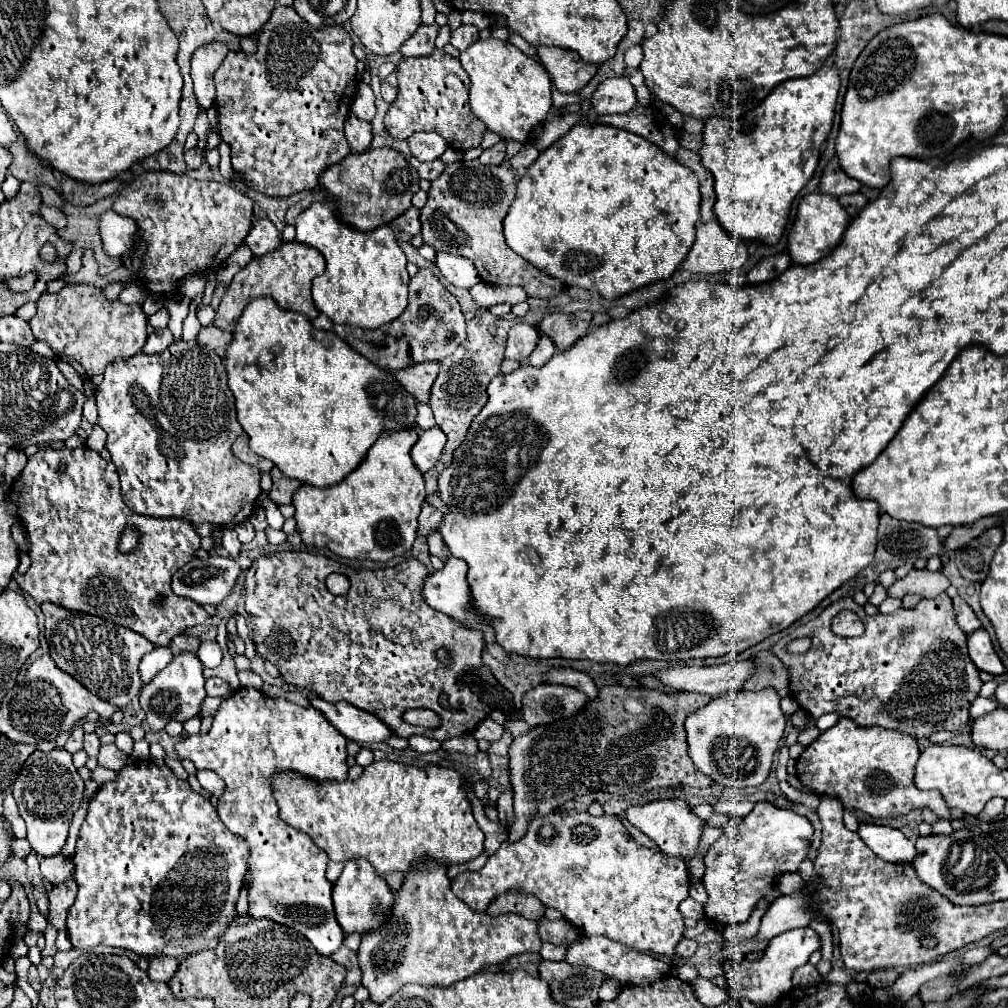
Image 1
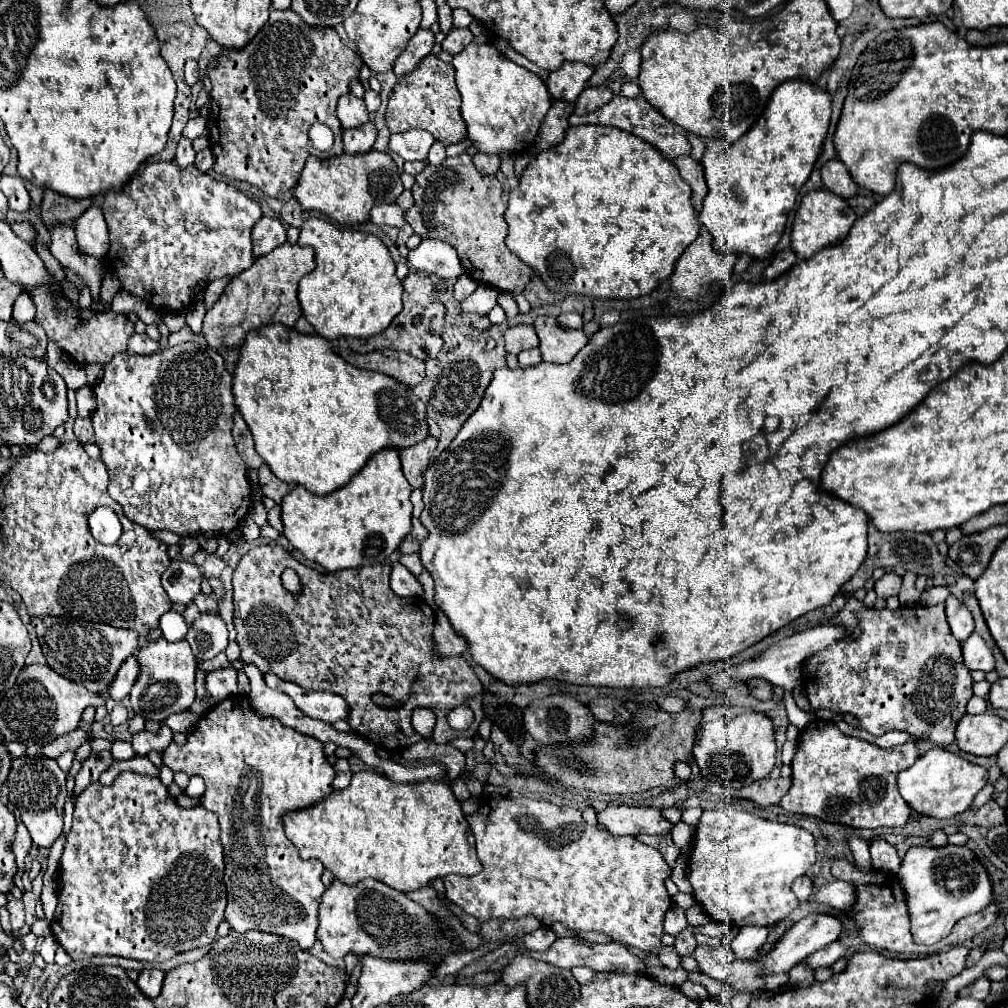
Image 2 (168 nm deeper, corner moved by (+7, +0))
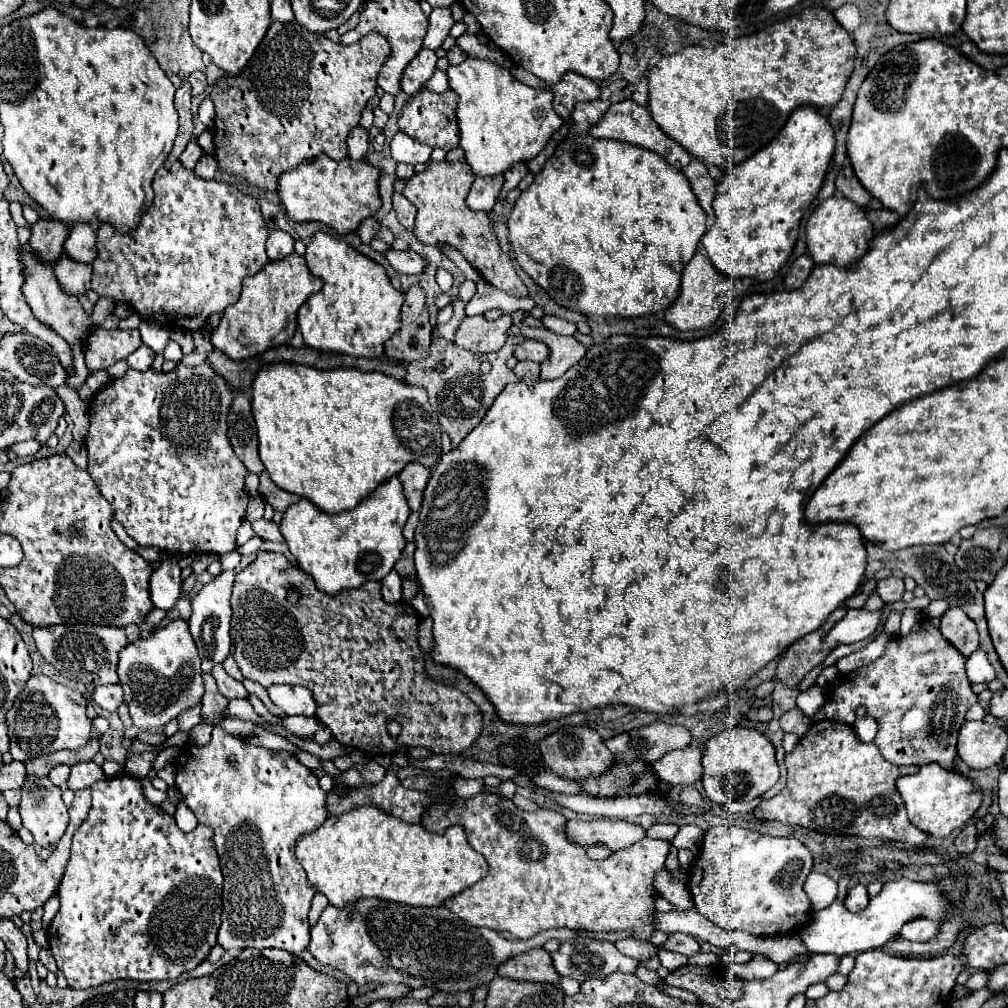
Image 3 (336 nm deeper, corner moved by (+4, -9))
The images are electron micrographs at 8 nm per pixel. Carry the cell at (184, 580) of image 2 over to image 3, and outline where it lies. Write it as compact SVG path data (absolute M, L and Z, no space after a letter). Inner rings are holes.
M164 555L160 565L154 569L150 577L150 595L154 607L170 611L180 597L180 587L182 587L180 567L170 555Z

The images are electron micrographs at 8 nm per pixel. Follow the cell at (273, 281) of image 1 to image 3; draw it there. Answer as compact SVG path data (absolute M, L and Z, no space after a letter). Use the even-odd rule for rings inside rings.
M292 253L284 259L270 261L260 273L242 279L240 299L222 313L222 321L210 337L214 349L226 353L230 359L248 359L266 349L284 345L298 329L298 309L318 289L322 289L322 281L310 271L302 255Z

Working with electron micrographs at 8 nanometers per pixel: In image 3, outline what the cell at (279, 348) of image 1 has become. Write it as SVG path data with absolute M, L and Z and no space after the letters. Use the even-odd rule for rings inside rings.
M270 363L254 377L252 415L258 429L260 459L272 481L280 489L310 499L326 513L354 509L374 487L398 475L406 463L418 461L426 467L434 467L440 455L442 427L432 413L426 391L376 371L318 371L306 365Z

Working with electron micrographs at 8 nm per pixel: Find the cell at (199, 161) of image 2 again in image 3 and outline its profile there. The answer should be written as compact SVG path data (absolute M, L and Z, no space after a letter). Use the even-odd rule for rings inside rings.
M204 155L202 161L198 161L198 165L196 165L194 171L196 171L196 175L200 175L202 179L214 179L214 175L216 175L216 171L218 171L218 163L214 161L214 157Z

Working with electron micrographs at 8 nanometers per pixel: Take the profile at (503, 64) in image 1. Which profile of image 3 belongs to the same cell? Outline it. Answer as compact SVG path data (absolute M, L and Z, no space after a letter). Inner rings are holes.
M468 57L464 63L448 67L450 89L460 95L456 117L460 127L460 147L474 175L502 175L512 163L528 163L548 143L552 133L564 123L552 109L552 93L520 83L508 69L490 59Z

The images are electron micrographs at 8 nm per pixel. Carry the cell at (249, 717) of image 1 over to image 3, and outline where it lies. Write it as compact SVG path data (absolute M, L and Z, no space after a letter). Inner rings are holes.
M222 727L212 731L210 743L188 747L182 759L186 759L186 763L178 761L176 787L180 789L186 805L194 811L198 823L214 829L214 843L224 873L222 925L218 931L218 943L224 949L278 947L294 955L306 951L310 941L308 911L316 889L308 885L302 865L296 863L294 843L300 835L318 829L328 817L328 793L320 789L318 777L294 755L250 745L244 737L230 735ZM232 753L236 759L234 765L228 763Z

